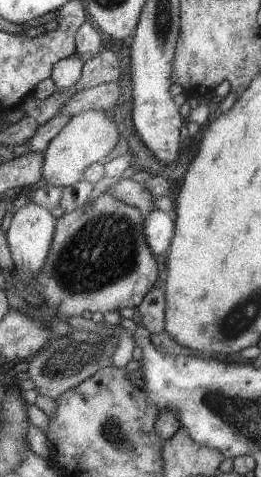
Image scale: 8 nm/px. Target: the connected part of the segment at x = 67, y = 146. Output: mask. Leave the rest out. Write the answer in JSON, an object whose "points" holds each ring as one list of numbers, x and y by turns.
{"points":[[85,111,71,118,59,131,44,151,42,181,54,186,70,186,80,183,84,169,97,163,117,145,119,132,114,117,107,117,103,111]]}

